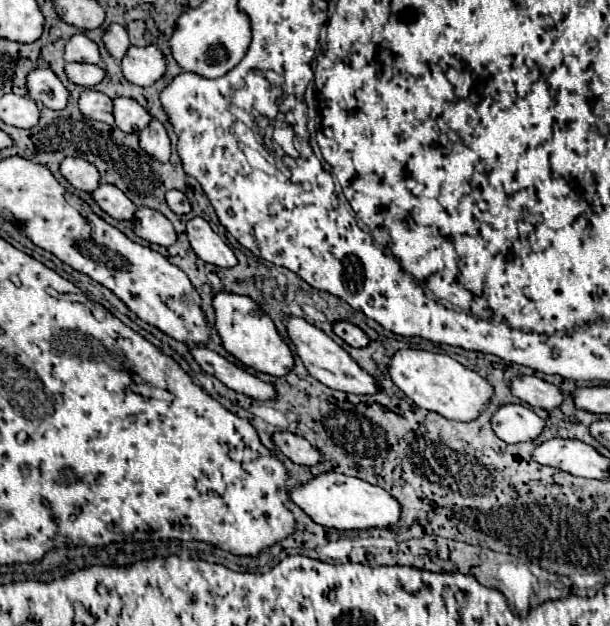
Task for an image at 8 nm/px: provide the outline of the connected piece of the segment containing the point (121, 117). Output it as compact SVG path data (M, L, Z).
M114 98L114 124L122 132L140 132L150 124L150 114L130 98Z

